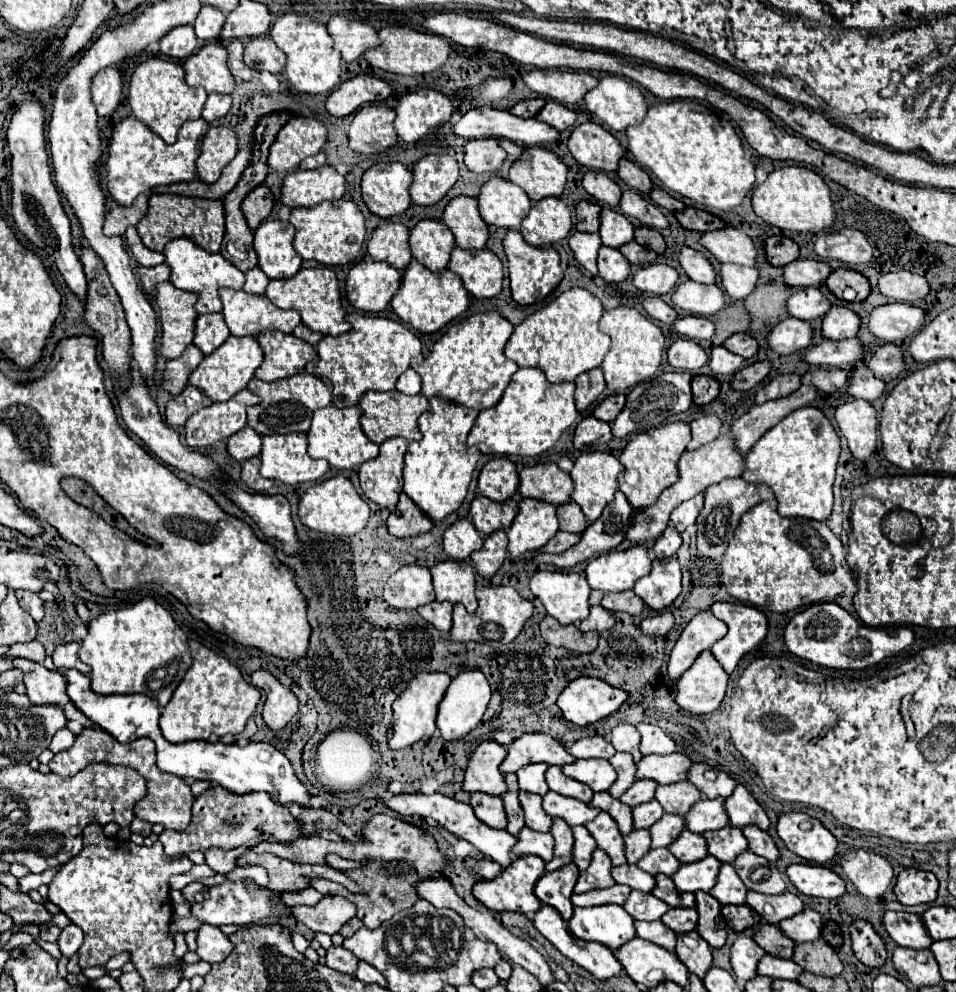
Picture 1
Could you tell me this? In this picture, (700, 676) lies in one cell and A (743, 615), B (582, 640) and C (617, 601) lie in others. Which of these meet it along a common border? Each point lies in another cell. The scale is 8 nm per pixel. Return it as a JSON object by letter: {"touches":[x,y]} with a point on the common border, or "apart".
{"A":{"touches":[719,662]},"B":"apart","C":"apart"}

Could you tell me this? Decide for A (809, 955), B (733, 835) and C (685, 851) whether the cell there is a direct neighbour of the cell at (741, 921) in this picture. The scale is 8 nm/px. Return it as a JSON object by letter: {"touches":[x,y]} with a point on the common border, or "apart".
{"A":"apart","B":"apart","C":"apart"}

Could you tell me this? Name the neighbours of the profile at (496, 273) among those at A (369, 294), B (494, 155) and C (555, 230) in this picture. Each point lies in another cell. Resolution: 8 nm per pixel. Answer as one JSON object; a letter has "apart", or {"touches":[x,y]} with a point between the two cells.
{"A":"apart","B":"apart","C":"apart"}

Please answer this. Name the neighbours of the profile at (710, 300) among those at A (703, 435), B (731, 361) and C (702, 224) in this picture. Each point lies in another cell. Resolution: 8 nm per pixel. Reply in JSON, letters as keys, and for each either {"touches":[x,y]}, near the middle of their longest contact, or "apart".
{"A":"apart","B":"apart","C":"apart"}

